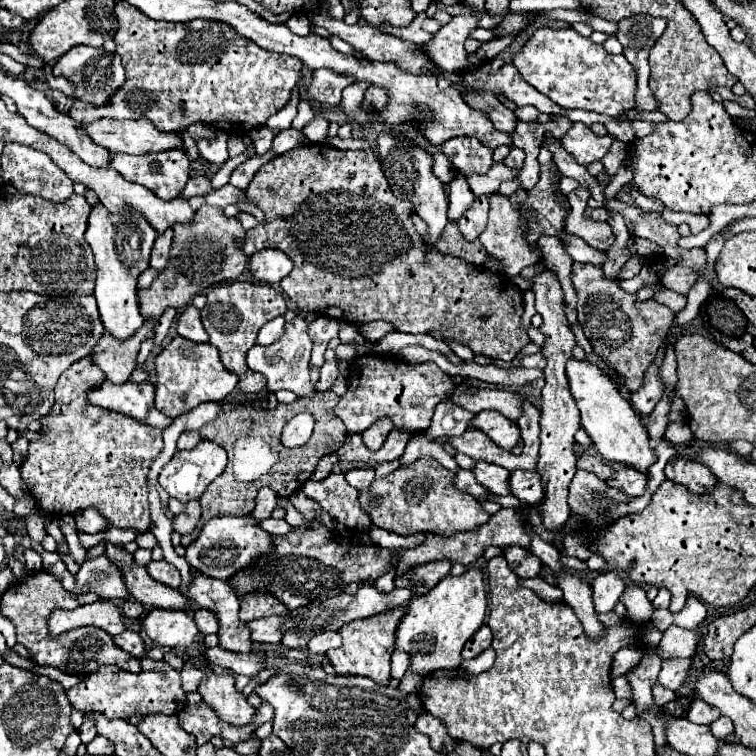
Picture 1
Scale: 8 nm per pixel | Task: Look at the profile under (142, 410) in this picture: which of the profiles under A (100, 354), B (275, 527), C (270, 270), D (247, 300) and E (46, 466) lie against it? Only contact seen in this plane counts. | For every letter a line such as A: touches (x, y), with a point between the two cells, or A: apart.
A: touches (117, 382)
B: apart
C: apart
D: apart
E: touches (116, 411)

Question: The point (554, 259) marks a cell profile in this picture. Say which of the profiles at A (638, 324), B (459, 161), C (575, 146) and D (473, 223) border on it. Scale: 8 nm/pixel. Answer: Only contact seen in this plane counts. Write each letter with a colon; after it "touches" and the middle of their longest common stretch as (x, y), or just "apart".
A: touches (573, 285)
B: apart
C: apart
D: apart

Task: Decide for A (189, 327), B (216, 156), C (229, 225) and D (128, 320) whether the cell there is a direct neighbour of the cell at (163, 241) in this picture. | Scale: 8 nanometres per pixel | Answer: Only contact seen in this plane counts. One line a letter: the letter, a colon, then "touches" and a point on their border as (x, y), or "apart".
A: apart
B: apart
C: touches (169, 250)
D: touches (151, 250)

